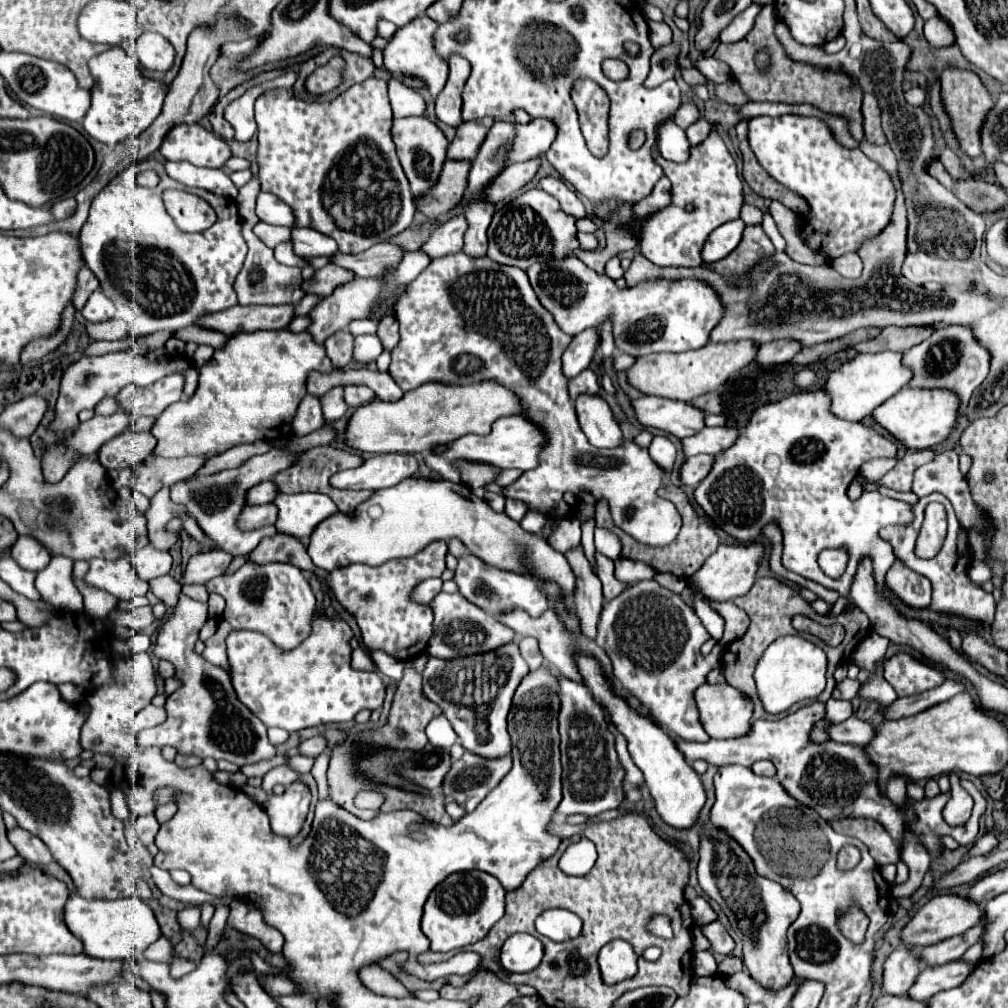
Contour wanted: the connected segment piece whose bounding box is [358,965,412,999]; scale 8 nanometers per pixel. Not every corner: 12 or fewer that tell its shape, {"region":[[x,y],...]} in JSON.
{"region":[[378,965],[358,971],[374,993],[404,999],[412,993]]}

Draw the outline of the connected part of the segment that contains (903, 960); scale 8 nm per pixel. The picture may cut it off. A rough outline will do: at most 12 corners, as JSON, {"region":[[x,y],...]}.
{"region":[[900,945],[884,963],[884,993],[906,995],[918,951]]}

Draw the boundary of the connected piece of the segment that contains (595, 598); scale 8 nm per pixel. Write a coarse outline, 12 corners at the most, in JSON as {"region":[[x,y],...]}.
{"region":[[582,545],[566,551],[576,575],[574,609],[580,631],[596,637],[602,583]]}

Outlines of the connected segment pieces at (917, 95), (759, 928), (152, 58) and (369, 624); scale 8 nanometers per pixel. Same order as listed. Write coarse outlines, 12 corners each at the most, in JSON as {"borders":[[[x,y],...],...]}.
{"borders":[[[912,87],[906,91],[910,105],[924,105],[926,89]],[[718,827],[700,837],[698,881],[768,989],[794,977],[786,931],[798,899],[756,873]],[[144,33],[132,53],[148,71],[168,71],[174,47],[158,35]],[[446,541],[380,567],[318,579],[356,619],[368,651],[422,655],[432,609],[414,603],[440,577]]]}

